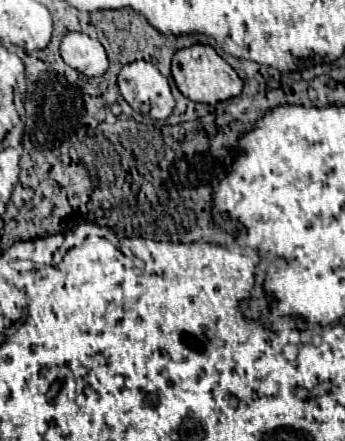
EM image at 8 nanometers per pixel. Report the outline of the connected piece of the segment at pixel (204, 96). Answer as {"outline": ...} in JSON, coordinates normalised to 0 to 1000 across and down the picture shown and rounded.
{"outline":[[[586,98],[510,116],[510,125],[499,129],[499,175],[528,215],[574,234],[614,238],[632,229],[655,229],[701,206],[701,179],[684,170],[684,161],[609,102]]]}

